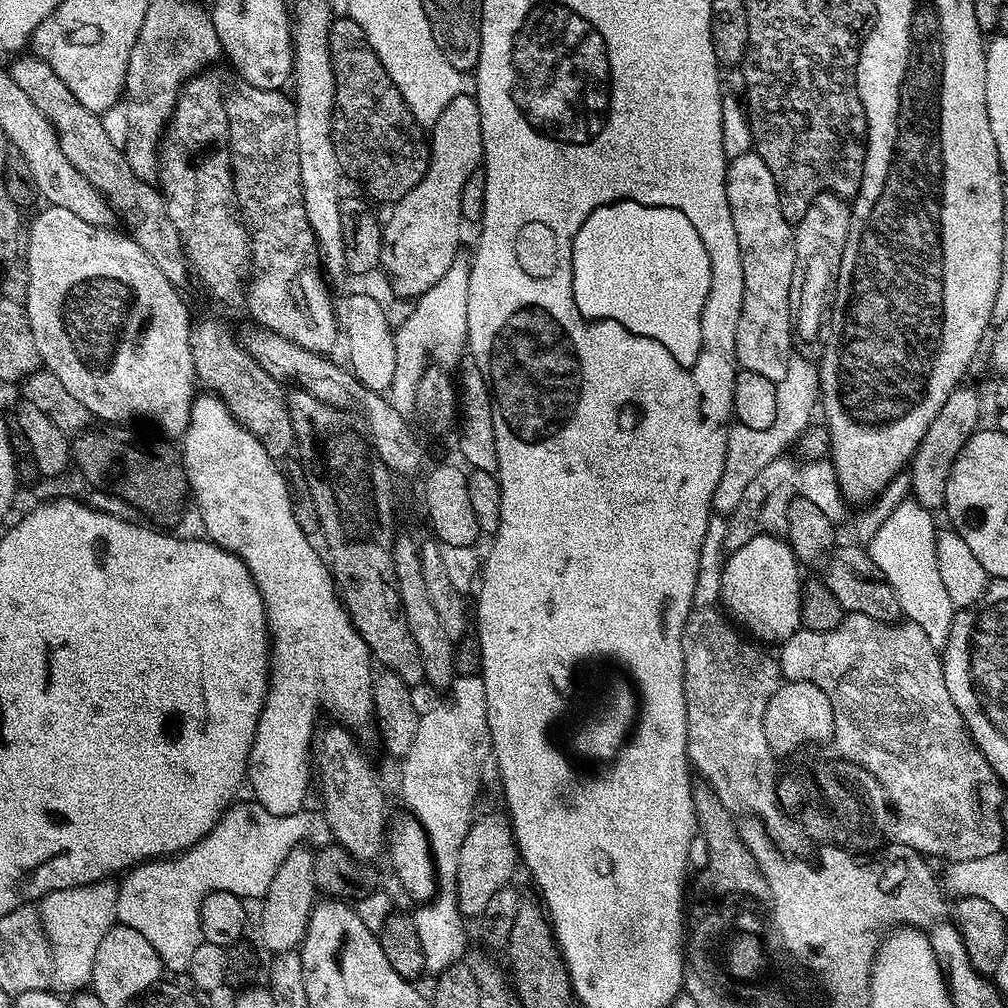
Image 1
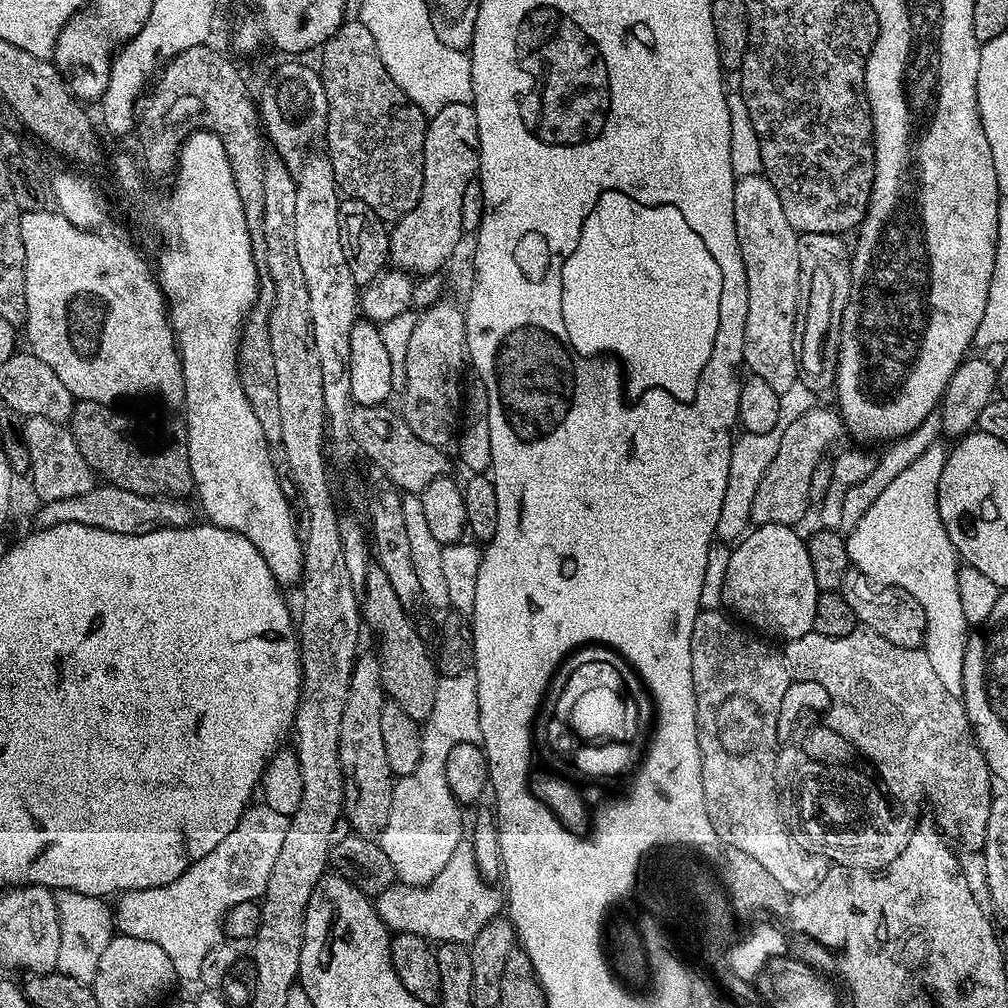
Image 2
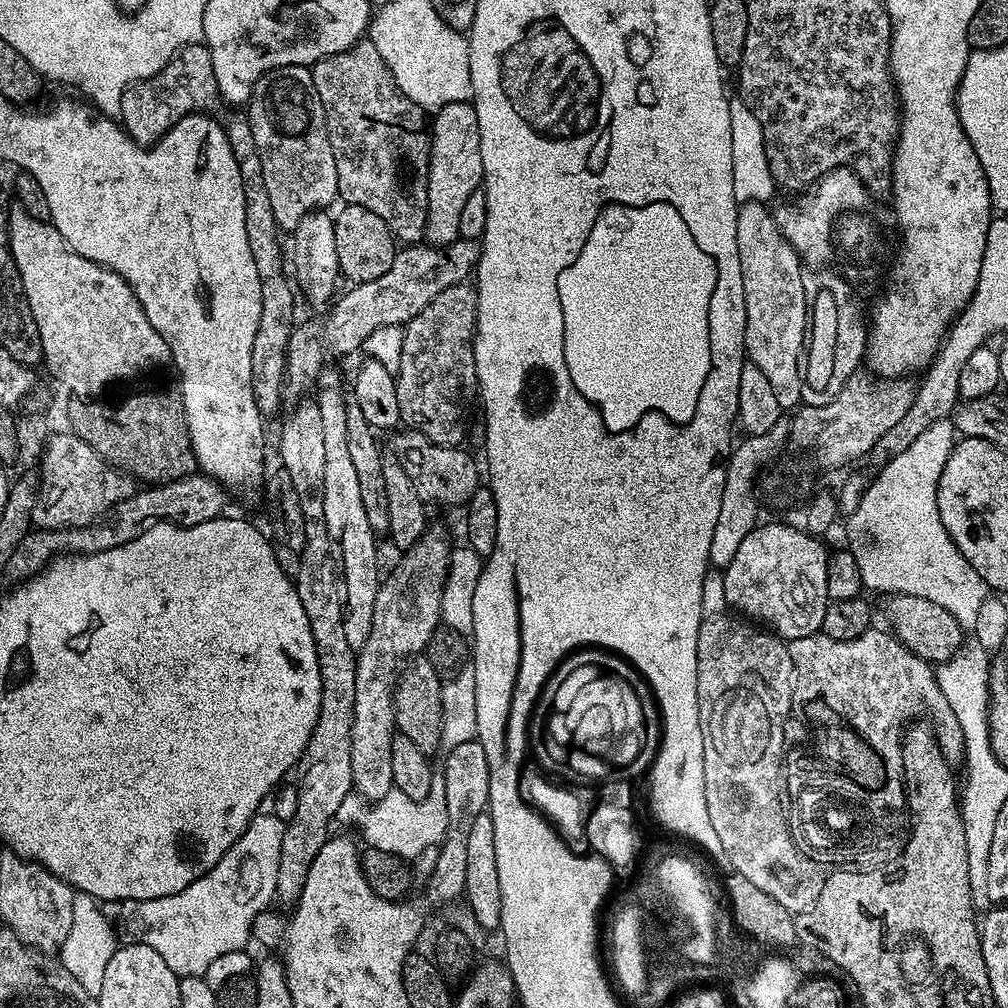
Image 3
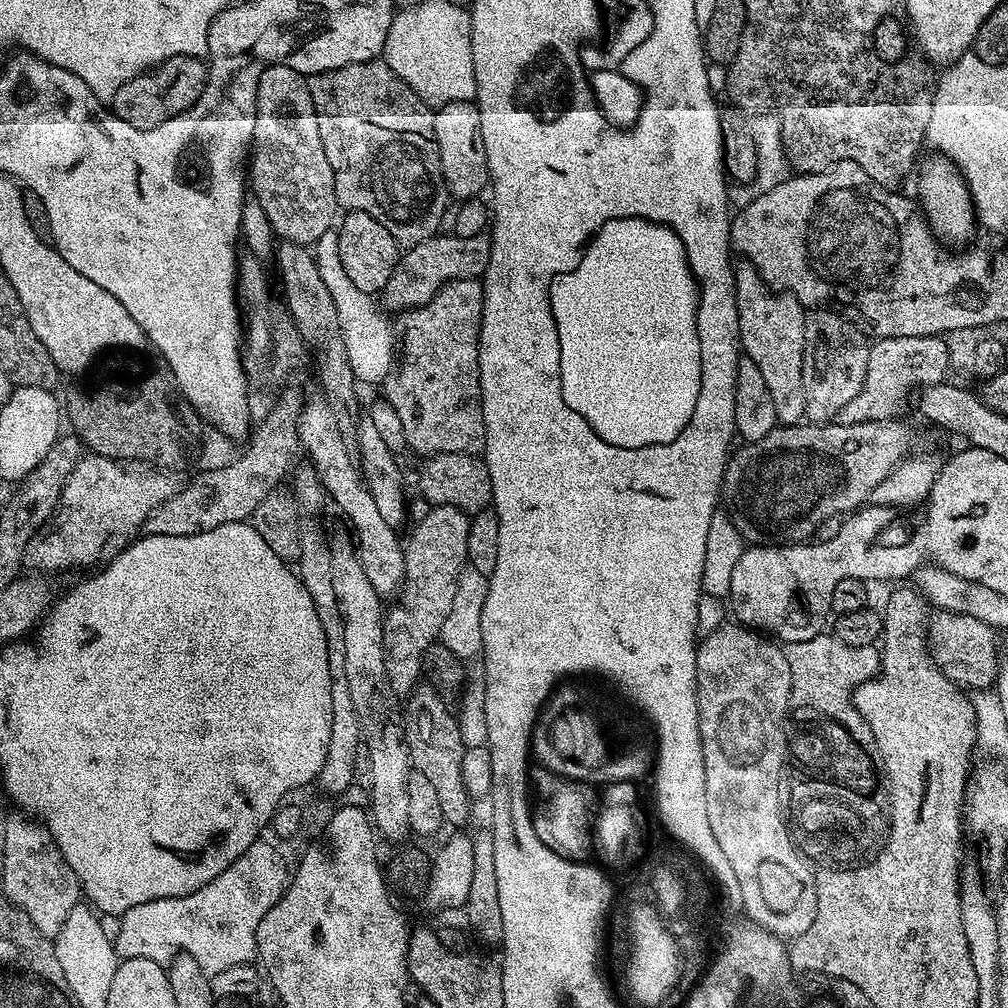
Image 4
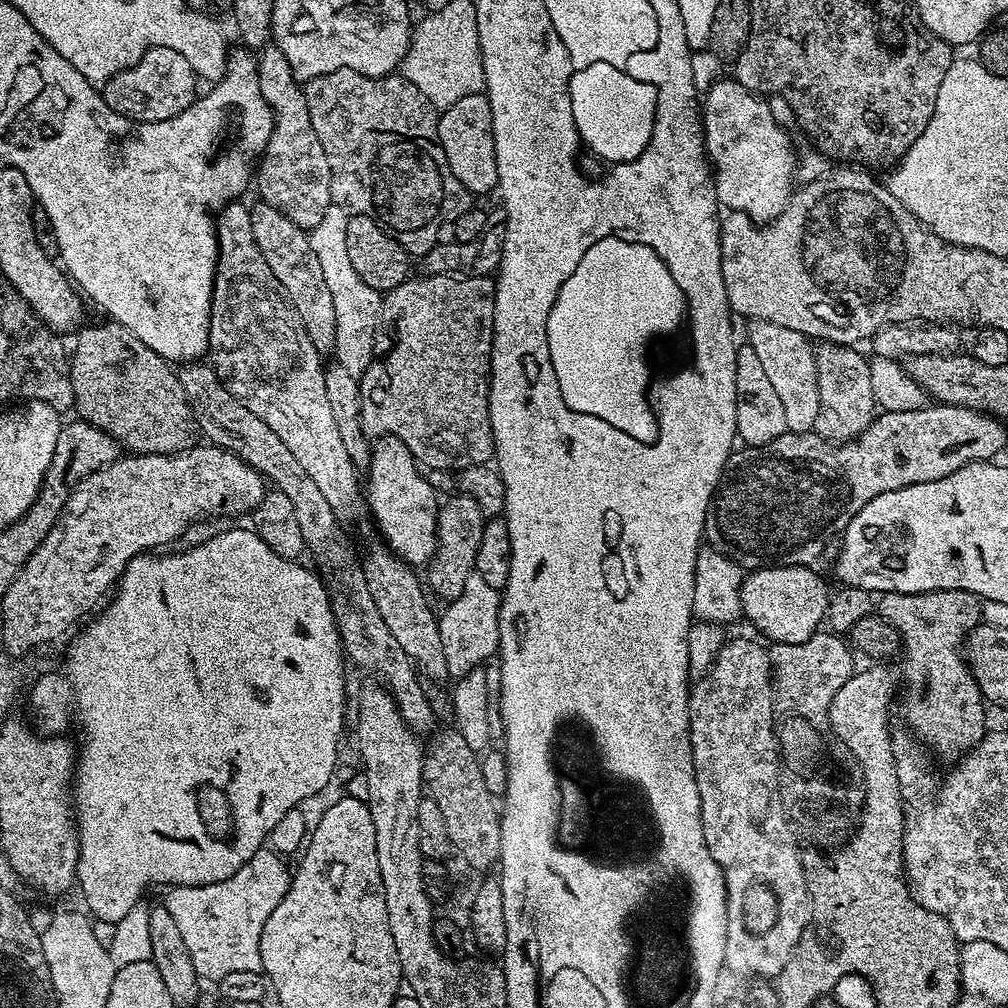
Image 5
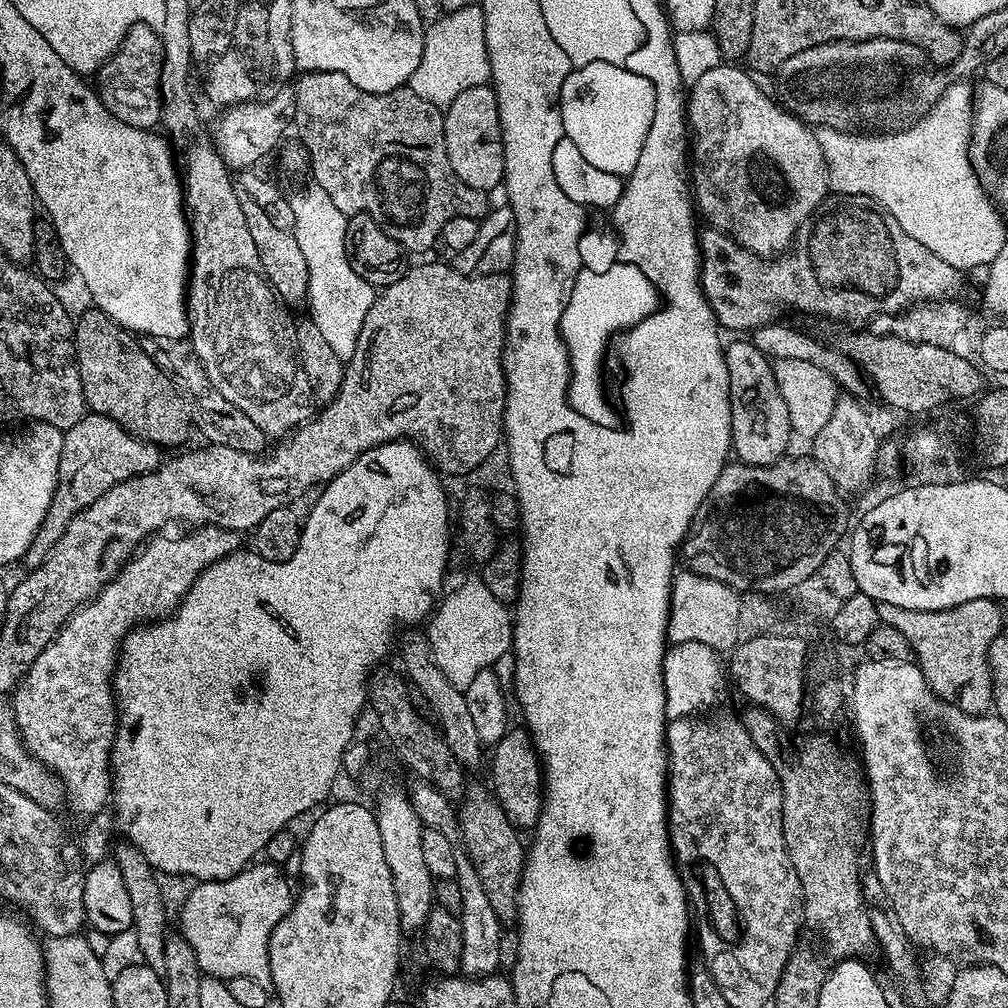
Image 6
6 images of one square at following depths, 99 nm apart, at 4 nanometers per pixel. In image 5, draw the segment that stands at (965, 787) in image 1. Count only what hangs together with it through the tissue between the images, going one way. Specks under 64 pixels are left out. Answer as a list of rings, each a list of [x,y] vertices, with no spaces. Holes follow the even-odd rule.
[[[820,630],[806,642],[771,645],[772,670],[780,676],[780,696],[787,708],[803,712],[806,716],[821,717],[832,699],[832,693],[836,688],[842,688],[844,678],[854,672],[853,653],[849,645],[840,640],[843,639],[839,635]]]

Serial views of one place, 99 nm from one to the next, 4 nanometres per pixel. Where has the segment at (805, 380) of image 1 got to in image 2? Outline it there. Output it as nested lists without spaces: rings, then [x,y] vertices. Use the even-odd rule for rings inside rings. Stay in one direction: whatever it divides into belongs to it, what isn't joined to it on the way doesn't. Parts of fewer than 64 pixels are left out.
[[[797,382],[790,386],[790,390],[780,393],[780,409],[778,410],[778,426],[770,430],[770,434],[750,434],[744,432],[735,437],[732,453],[730,454],[730,478],[726,478],[726,498],[722,498],[722,514],[716,527],[716,535],[722,541],[732,540],[736,542],[749,531],[752,524],[751,503],[758,491],[759,483],[765,474],[770,462],[778,453],[778,446],[782,434],[802,414],[806,414],[810,409],[817,407],[817,393],[812,392],[805,384]]]

